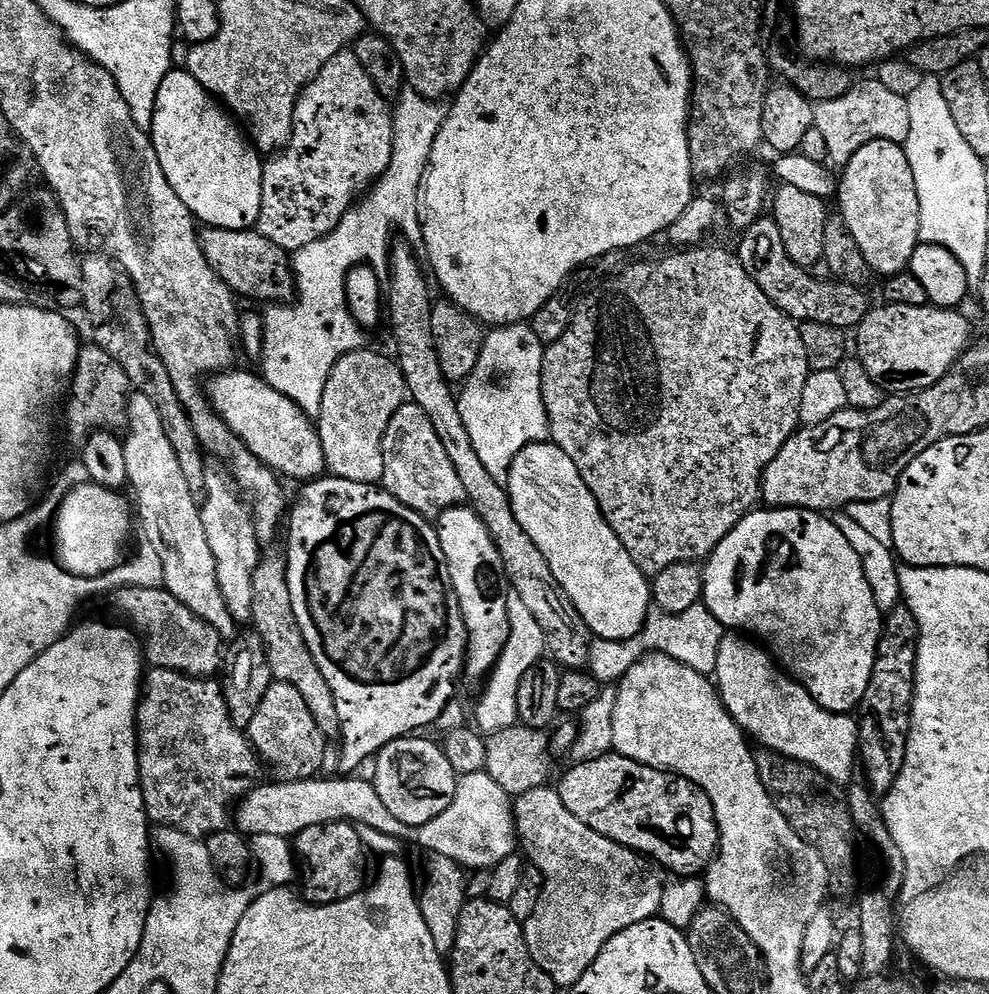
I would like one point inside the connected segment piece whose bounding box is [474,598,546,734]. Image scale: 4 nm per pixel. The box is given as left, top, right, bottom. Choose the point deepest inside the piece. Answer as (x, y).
(497, 710)

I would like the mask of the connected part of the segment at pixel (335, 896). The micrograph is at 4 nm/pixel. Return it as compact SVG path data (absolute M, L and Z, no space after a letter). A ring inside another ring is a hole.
M339 820L310 826L295 837L295 855L299 863L300 860L304 863L302 896L309 904L337 904L364 891L364 879L368 876L368 852L364 849L364 840L360 835L362 832L357 825Z

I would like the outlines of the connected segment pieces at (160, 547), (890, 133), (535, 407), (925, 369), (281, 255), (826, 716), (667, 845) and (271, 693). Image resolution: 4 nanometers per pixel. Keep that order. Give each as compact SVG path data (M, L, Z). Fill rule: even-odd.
M133 391L128 397L127 432L128 436L123 437L127 487L136 495L134 512L138 517L139 531L140 528L144 531L143 539L154 546L158 558L162 558L162 570L166 570L164 587L178 598L178 602L214 626L221 641L235 640L238 625L218 586L218 566L214 562L214 550L210 550L210 541L206 538L206 529L202 526L201 501L197 493L190 490L178 454L174 454L174 446L170 446L170 438L166 438L166 426L162 426L162 418L146 394Z
M879 79L864 80L853 83L852 89L842 98L822 100L815 105L816 123L814 127L819 130L829 148L829 161L833 165L843 166L866 146L866 142L885 140L895 144L904 145L910 134L910 106L906 96L899 96L886 86L882 86Z
M527 323L505 324L496 326L485 335L482 354L478 358L478 366L469 380L463 381L458 392L458 410L462 414L462 422L466 431L474 441L474 450L494 477L494 482L507 485L510 466L527 444L542 444L549 439L548 415L542 398L542 362L546 345L538 340L538 335ZM498 372L504 376L496 377Z
M885 303L884 308L873 307L866 314L860 327L855 329L855 359L866 366L866 374L878 382L888 394L920 392L923 388L932 388L956 364L957 358L973 343L972 328L963 316L963 311L950 308L938 308L923 304L922 306L902 306L901 304Z
M205 227L200 232L200 245L214 274L218 274L218 278L222 278L224 285L237 297L276 302L279 296L291 297L295 293L296 277L289 253L270 242L270 238L266 238L259 230L231 232L225 228Z
M744 634L724 635L722 646L718 646L718 666L714 673L714 683L720 694L720 701L726 706L736 725L755 743L757 740L761 749L777 752L785 761L796 760L792 762L822 773L833 785L848 786L853 783L852 771L855 768L857 771L858 768L859 723L851 715L831 712L818 706L818 702L810 698L807 690L795 678L781 670L777 661L759 643L753 642Z
M619 754L582 760L571 766L573 768L558 783L562 806L566 806L566 810L578 818L578 822L586 822L590 830L626 846L632 852L640 853L649 861L657 860L662 867L676 872L672 874L680 878L699 877L716 859L720 850L720 824L716 821L710 798L694 782L677 772L651 768Z
M273 682L270 690L266 690L266 698L262 698L262 706L258 706L258 714L254 714L246 735L261 761L272 764L277 781L313 779L324 764L326 737L318 730L318 722L314 722L314 714L310 714L310 706L306 706L302 694L289 684Z

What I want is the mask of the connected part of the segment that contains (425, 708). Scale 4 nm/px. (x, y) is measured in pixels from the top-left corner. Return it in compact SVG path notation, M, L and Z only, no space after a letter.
M331 474L325 475L323 478L317 478L311 482L305 483L304 488L300 492L300 497L296 500L296 505L291 505L290 517L286 522L286 532L288 528L288 548L286 547L286 555L288 558L288 585L290 586L290 598L294 606L294 618L298 618L298 626L302 630L302 638L306 638L306 646L310 646L310 654L314 654L314 662L318 662L318 670L322 670L322 678L326 678L326 682L330 682L330 690L334 690L334 706L338 706L338 718L340 719L340 734L339 741L344 742L340 748L340 768L341 773L352 774L356 767L359 766L363 760L371 761L376 753L382 751L390 742L395 740L403 740L411 737L419 728L424 728L427 724L435 725L442 714L442 710L446 709L446 704L457 695L456 683L459 682L460 676L462 680L462 673L464 672L464 662L468 655L468 631L466 630L466 622L462 618L462 610L458 602L458 594L452 585L450 578L450 570L446 558L442 554L442 546L440 539L436 533L433 521L427 516L420 516L414 510L410 510L406 506L402 506L402 502L398 502L398 498L394 498L389 492L385 492L383 487L374 484L363 484L362 482L350 482L343 480L340 476Z

